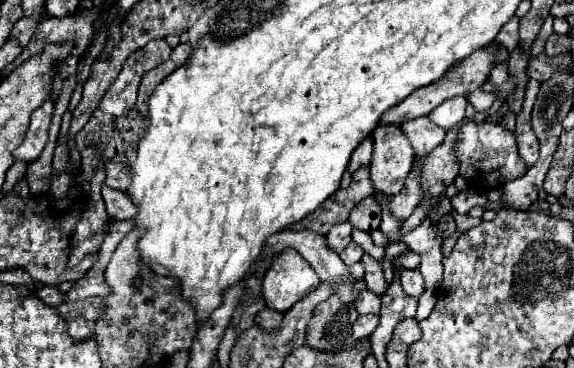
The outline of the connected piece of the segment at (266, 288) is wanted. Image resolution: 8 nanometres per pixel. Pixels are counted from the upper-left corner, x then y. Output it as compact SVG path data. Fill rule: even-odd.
M285 249L263 277L263 299L267 307L285 313L319 283L311 265L295 249Z

